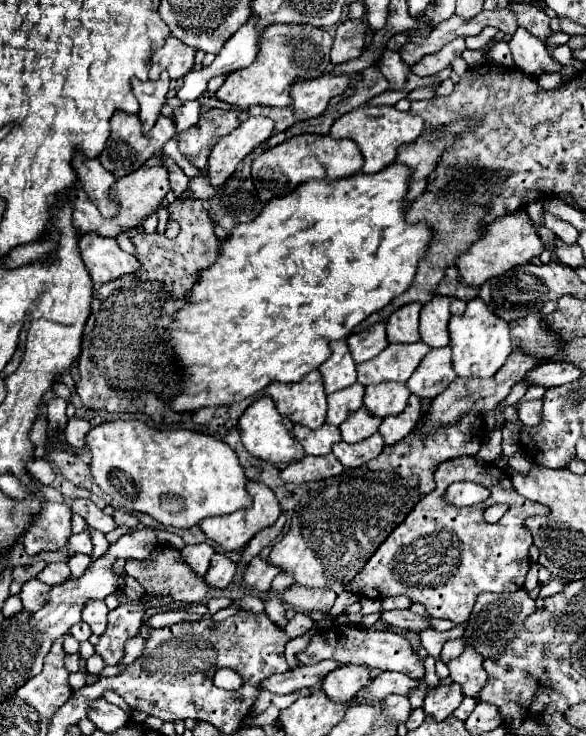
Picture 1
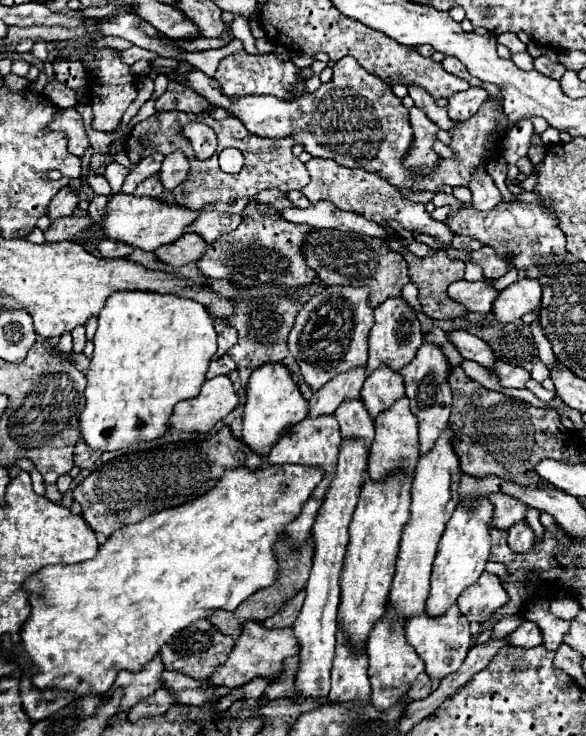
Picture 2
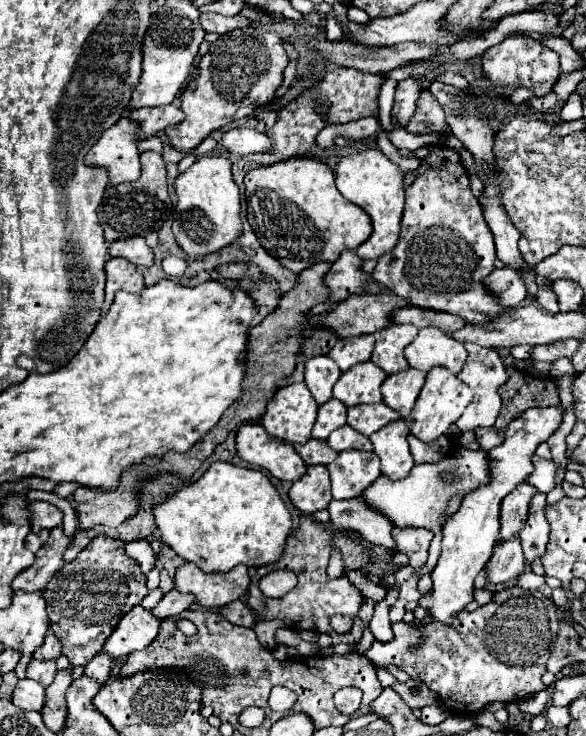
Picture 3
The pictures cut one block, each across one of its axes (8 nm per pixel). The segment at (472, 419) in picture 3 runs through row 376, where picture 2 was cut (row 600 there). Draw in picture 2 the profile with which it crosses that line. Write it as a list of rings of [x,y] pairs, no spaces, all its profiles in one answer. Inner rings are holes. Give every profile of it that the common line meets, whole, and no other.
[[[484,572],[480,580],[458,598],[458,608],[470,622],[486,622],[496,608],[504,606],[506,600],[508,596],[500,578]]]

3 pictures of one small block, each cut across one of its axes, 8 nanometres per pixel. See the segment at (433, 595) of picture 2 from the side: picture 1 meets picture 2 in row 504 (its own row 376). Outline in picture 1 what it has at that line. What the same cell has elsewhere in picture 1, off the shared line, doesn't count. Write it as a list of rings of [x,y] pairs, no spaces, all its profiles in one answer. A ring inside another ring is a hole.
[[[472,298],[462,316],[452,316],[448,324],[448,332],[450,332],[454,372],[464,378],[494,376],[506,364],[508,354],[512,352],[510,324],[500,320],[498,316],[492,316],[492,312],[488,312],[488,306],[480,298]]]

